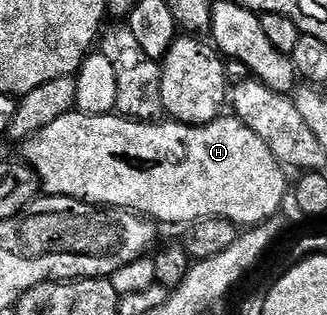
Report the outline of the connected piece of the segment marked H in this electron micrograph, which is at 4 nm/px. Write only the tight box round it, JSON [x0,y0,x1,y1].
[23,109,287,229]

